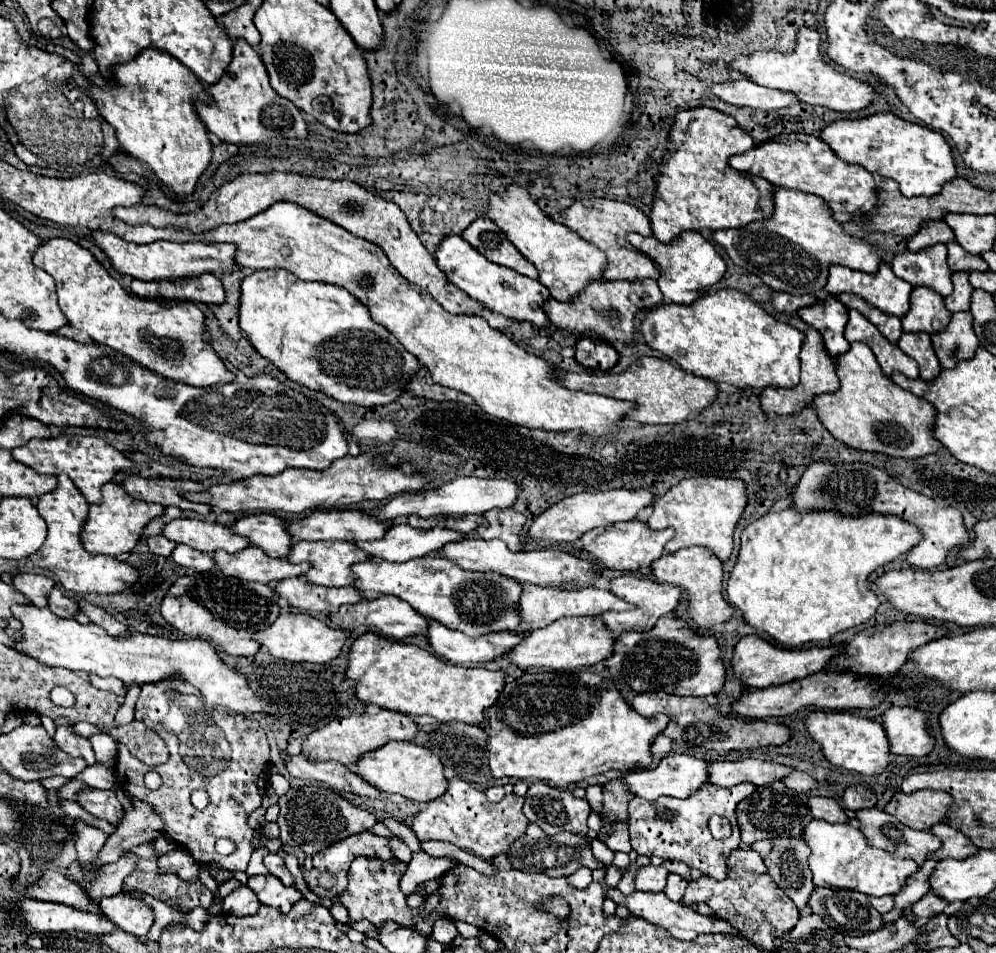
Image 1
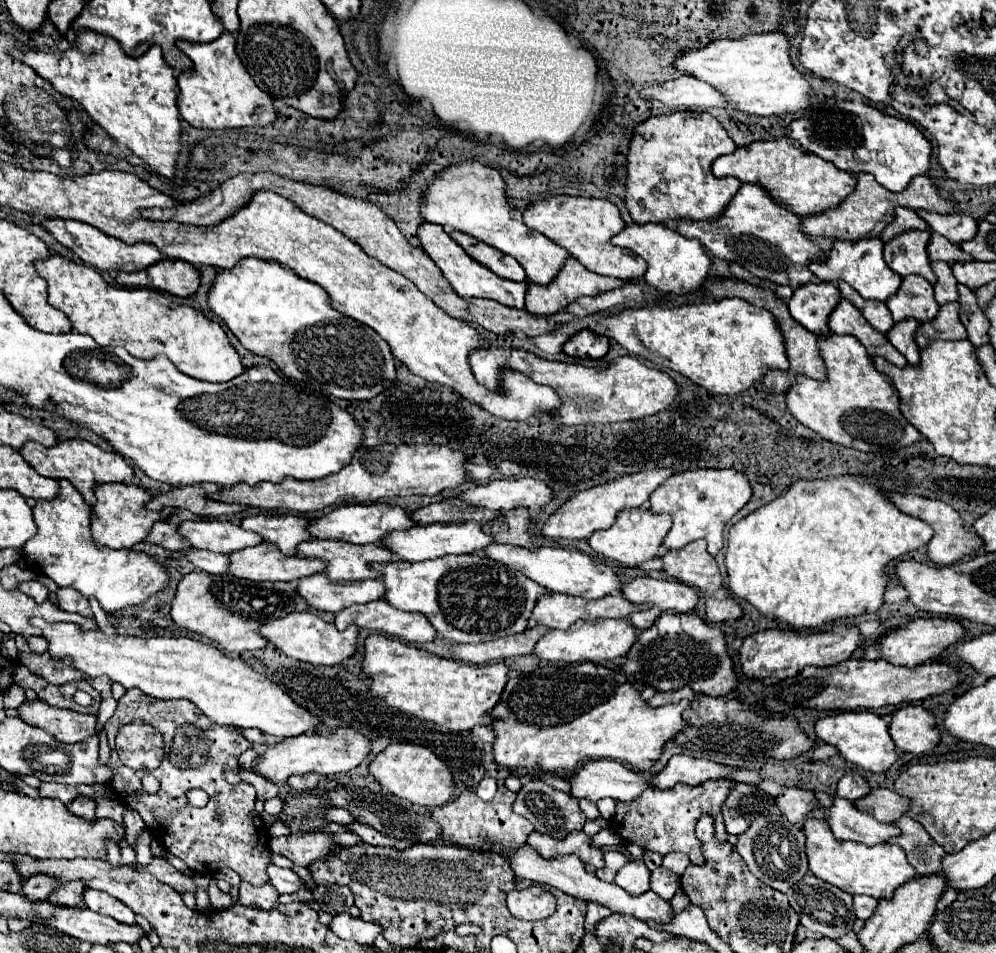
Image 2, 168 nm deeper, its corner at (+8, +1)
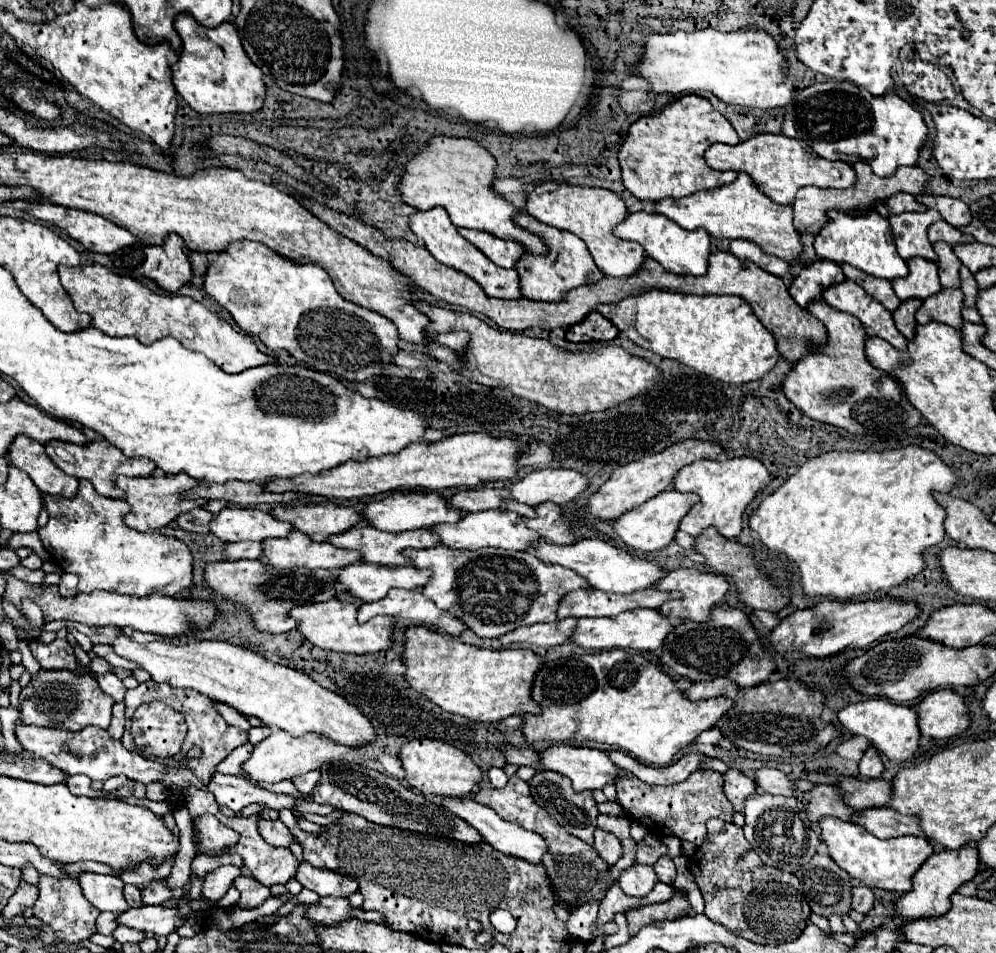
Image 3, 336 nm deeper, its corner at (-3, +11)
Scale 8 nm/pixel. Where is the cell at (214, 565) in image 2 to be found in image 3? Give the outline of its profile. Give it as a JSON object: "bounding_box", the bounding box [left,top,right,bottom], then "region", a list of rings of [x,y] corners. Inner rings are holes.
{"bounding_box":[225,542,263,560],"region":[[[235,542],[227,544],[225,548],[229,560],[241,560],[241,558],[259,558],[263,554],[263,544],[261,542]]]}

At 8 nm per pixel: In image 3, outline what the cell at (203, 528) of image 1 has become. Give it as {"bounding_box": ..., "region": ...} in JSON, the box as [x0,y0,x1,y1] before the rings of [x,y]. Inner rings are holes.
{"bounding_box":[209,506,293,542],"region":[[[227,506],[215,520],[209,524],[211,532],[225,540],[225,542],[239,542],[239,540],[267,540],[267,538],[281,538],[287,536],[293,526],[289,522],[275,520],[269,512],[257,508],[239,508]]]}

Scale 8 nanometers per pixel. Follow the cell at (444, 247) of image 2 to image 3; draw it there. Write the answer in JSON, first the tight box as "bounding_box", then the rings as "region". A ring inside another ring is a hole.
{"bounding_box":[409,206,521,298],"region":[[[435,206],[427,212],[415,212],[415,216],[411,216],[409,220],[409,228],[413,230],[413,234],[417,238],[421,238],[425,242],[425,248],[445,266],[451,266],[467,276],[471,276],[475,282],[481,284],[481,288],[485,290],[487,296],[491,298],[521,298],[519,292],[519,276],[515,270],[503,270],[495,264],[491,264],[491,260],[487,260],[487,256],[483,256],[483,252],[479,252],[475,246],[471,246],[467,240],[463,240],[463,236],[459,236],[457,228],[451,224],[447,212],[443,212],[443,208]]]}

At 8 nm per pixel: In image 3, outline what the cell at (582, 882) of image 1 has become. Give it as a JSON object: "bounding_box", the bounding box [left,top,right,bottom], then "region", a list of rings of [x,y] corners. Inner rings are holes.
{"bounding_box":[439,796,547,864],"region":[[[447,796],[447,798],[441,798],[441,800],[439,800],[439,806],[447,808],[451,814],[459,816],[461,820],[465,820],[467,824],[471,824],[473,828],[477,828],[479,834],[483,836],[483,840],[489,842],[495,850],[499,850],[499,852],[503,852],[503,854],[519,856],[519,858],[523,858],[523,860],[527,860],[527,862],[531,862],[531,864],[541,864],[541,858],[543,858],[543,854],[547,852],[547,842],[543,840],[543,836],[539,836],[539,834],[535,834],[535,832],[529,832],[529,830],[525,830],[525,828],[519,828],[519,826],[513,824],[513,822],[505,822],[503,818],[497,816],[495,810],[491,810],[489,806],[483,806],[483,804],[475,802],[471,796],[467,796],[467,798],[449,798],[449,796]]]}

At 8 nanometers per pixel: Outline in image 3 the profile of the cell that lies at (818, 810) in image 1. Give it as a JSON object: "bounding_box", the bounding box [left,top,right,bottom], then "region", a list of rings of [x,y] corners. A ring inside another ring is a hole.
{"bounding_box":[755,768,795,796],"region":[[[759,768],[755,770],[755,784],[759,790],[769,792],[769,794],[783,794],[783,796],[795,796],[793,782],[775,768]]]}

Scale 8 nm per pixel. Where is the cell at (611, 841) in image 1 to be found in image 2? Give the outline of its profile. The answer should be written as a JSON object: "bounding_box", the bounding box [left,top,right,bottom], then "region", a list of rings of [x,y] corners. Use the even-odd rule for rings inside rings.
{"bounding_box":[580,798,602,820],"region":[[[582,798],[580,800],[580,810],[586,814],[586,818],[588,820],[600,820],[602,816],[600,816],[600,812],[598,812],[598,806],[596,806],[596,802],[592,802],[592,800],[586,800],[586,798]]]}

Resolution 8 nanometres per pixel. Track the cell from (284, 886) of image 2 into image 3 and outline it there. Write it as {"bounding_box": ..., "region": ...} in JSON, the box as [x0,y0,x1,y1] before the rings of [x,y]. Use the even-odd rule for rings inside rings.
{"bounding_box":[295,862,359,898],"region":[[[307,862],[299,864],[299,872],[295,874],[295,878],[305,888],[317,892],[319,896],[343,896],[343,898],[347,898],[349,894],[353,894],[359,888],[357,880],[353,880],[349,876],[339,876],[335,872],[327,872],[321,868],[313,868]]]}

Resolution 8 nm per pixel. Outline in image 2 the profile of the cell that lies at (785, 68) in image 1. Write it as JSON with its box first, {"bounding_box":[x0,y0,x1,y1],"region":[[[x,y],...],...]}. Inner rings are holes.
{"bounding_box":[676,32,812,116],"region":[[[766,32],[766,34],[752,34],[742,36],[738,40],[716,40],[700,50],[686,50],[684,56],[676,60],[676,68],[700,78],[714,88],[718,88],[726,98],[730,100],[730,106],[736,110],[742,110],[746,114],[758,114],[758,116],[772,116],[772,114],[784,114],[784,112],[800,112],[810,106],[810,94],[812,86],[804,78],[804,74],[792,64],[790,60],[790,40],[782,32]]]}

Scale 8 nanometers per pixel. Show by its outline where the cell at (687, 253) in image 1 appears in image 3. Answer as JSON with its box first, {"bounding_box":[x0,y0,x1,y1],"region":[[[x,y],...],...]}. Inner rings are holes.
{"bounding_box":[613,212,709,276],"region":[[[635,212],[629,214],[617,228],[613,228],[613,234],[621,240],[633,240],[643,246],[645,254],[655,258],[659,264],[663,264],[665,270],[677,272],[677,274],[693,274],[699,276],[707,272],[707,258],[709,258],[709,234],[699,230],[685,230],[673,220],[669,220],[663,214],[647,214],[647,212]]]}

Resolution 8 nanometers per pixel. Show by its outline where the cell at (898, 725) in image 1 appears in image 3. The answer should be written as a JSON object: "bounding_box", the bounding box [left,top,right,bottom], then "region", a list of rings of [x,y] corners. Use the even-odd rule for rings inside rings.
{"bounding_box":[919,690,971,740],"region":[[[935,690],[919,706],[919,728],[923,736],[943,740],[963,734],[971,724],[969,708],[953,690]]]}

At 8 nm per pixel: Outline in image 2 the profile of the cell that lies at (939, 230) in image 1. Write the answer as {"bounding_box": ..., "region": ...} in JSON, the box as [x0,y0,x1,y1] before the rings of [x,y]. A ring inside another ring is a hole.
{"bounding_box":[880,208,930,242],"region":[[[896,208],[896,220],[888,226],[888,230],[884,230],[884,234],[880,234],[880,240],[888,242],[890,238],[896,238],[898,234],[908,230],[930,230],[930,228],[914,210]]]}

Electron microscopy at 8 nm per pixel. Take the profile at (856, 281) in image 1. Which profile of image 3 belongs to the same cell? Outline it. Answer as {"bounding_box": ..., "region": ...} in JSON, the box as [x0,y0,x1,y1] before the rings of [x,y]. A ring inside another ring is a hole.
{"bounding_box":[815,210,907,280],"region":[[[829,210],[827,212],[827,224],[821,228],[821,232],[815,236],[815,252],[819,258],[833,260],[837,264],[851,264],[855,268],[861,268],[863,272],[885,278],[885,280],[895,280],[901,276],[907,276],[907,264],[905,260],[897,254],[895,250],[895,238],[889,228],[887,218],[879,216],[875,210],[869,212],[855,212],[855,214],[845,214],[843,210]]]}

